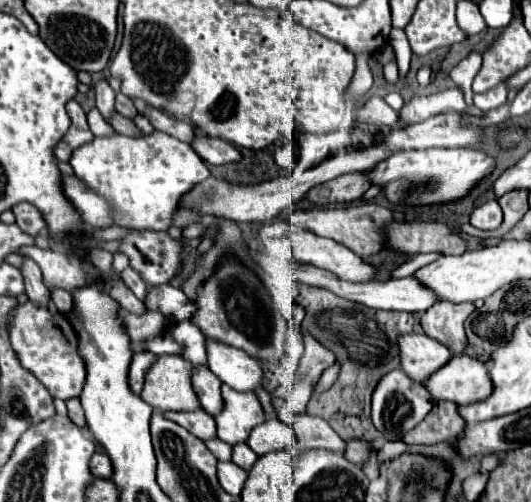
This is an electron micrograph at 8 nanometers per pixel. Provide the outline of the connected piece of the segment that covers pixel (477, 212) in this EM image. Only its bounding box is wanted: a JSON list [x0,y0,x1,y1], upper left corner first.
[471,199,503,231]

